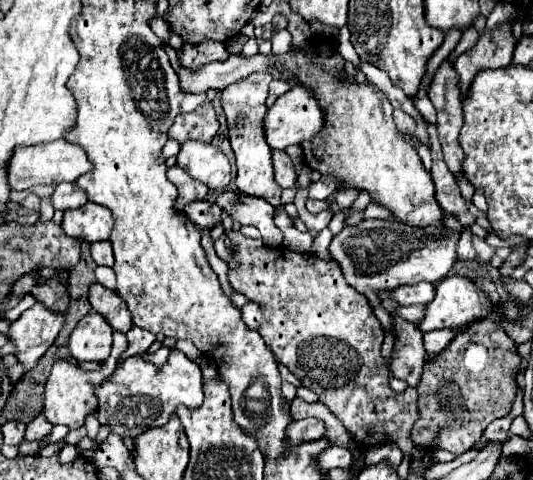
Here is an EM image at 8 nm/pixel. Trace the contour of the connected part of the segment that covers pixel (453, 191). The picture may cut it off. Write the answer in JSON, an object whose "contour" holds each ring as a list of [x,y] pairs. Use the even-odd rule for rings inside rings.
{"contour":[[[424,120],[428,134],[430,134],[430,142],[432,142],[432,180],[436,186],[436,202],[438,206],[442,206],[442,210],[446,214],[454,214],[458,218],[458,222],[468,228],[476,222],[476,216],[472,216],[460,196],[460,188],[452,176],[452,172],[448,170],[446,162],[442,160],[442,148],[438,132],[436,132],[436,124],[430,124]]]}

